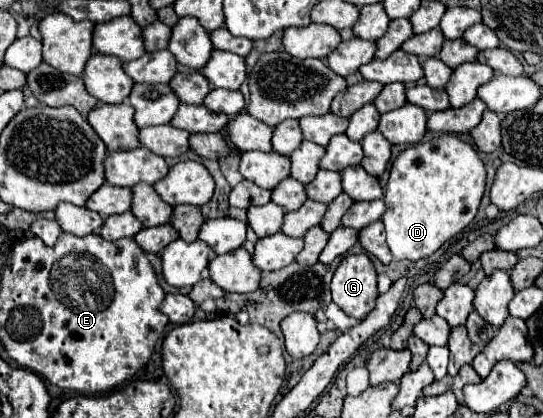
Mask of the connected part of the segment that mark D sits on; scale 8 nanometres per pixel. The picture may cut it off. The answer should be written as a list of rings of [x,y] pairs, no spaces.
[[[441,134],[403,150],[391,166],[383,196],[387,204],[383,224],[393,258],[413,262],[427,258],[449,238],[465,230],[479,210],[485,182],[487,170],[477,150],[455,134]]]

